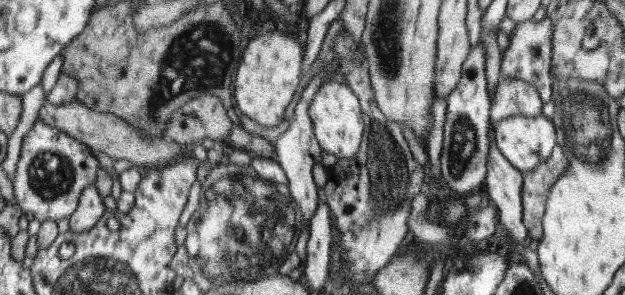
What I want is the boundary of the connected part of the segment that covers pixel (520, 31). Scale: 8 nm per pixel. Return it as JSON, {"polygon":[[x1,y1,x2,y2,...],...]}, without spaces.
{"polygon":[[545,17,539,21,528,19,516,22,515,30,509,37,509,47,505,49,501,60,501,73,505,79,523,79,534,84,541,93,542,102,551,101,553,81,551,81,551,63,554,57,554,21]]}

